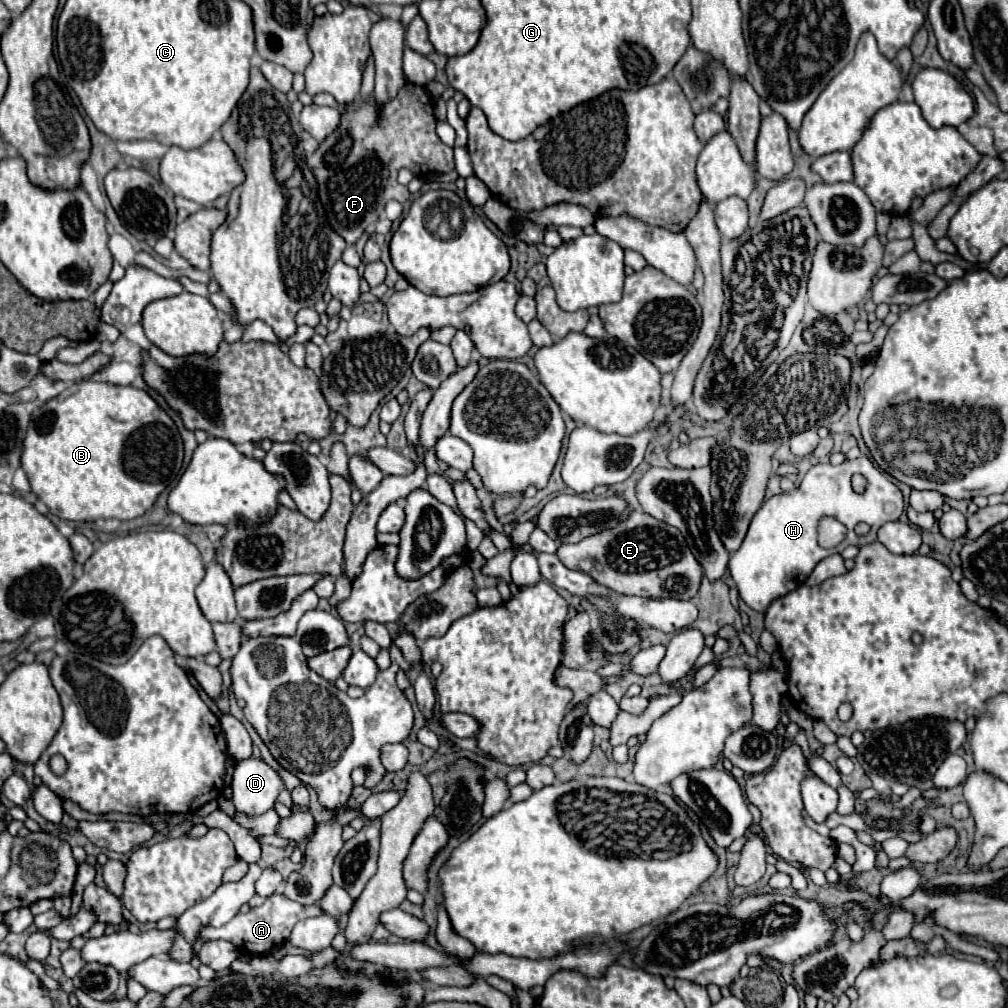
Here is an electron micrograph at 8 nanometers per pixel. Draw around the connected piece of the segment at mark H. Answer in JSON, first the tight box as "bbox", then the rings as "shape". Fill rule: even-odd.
{"bbox":[729,457,905,611],"shape":[[[867,457],[843,461],[841,465],[817,463],[813,465],[801,485],[791,493],[779,493],[767,499],[755,513],[747,537],[737,553],[729,559],[731,577],[739,589],[739,597],[755,611],[765,611],[771,601],[787,595],[805,583],[811,569],[827,555],[841,553],[847,545],[867,545],[877,539],[877,529],[887,521],[897,521],[905,511],[903,493],[893,485]],[[853,475],[863,475],[867,487],[863,493],[855,493],[851,487]],[[823,515],[839,519],[847,527],[847,537],[835,549],[823,549],[817,543],[817,521]],[[863,521],[871,529],[867,535],[857,535],[855,525]]]}

